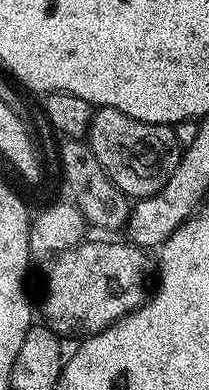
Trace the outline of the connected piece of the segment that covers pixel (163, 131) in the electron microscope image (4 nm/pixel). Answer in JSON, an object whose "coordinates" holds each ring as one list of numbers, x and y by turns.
{"coordinates":[[113,107,93,110,86,142,112,184,132,201,158,193,170,173,174,173,182,154,182,145,169,124,143,123]]}

